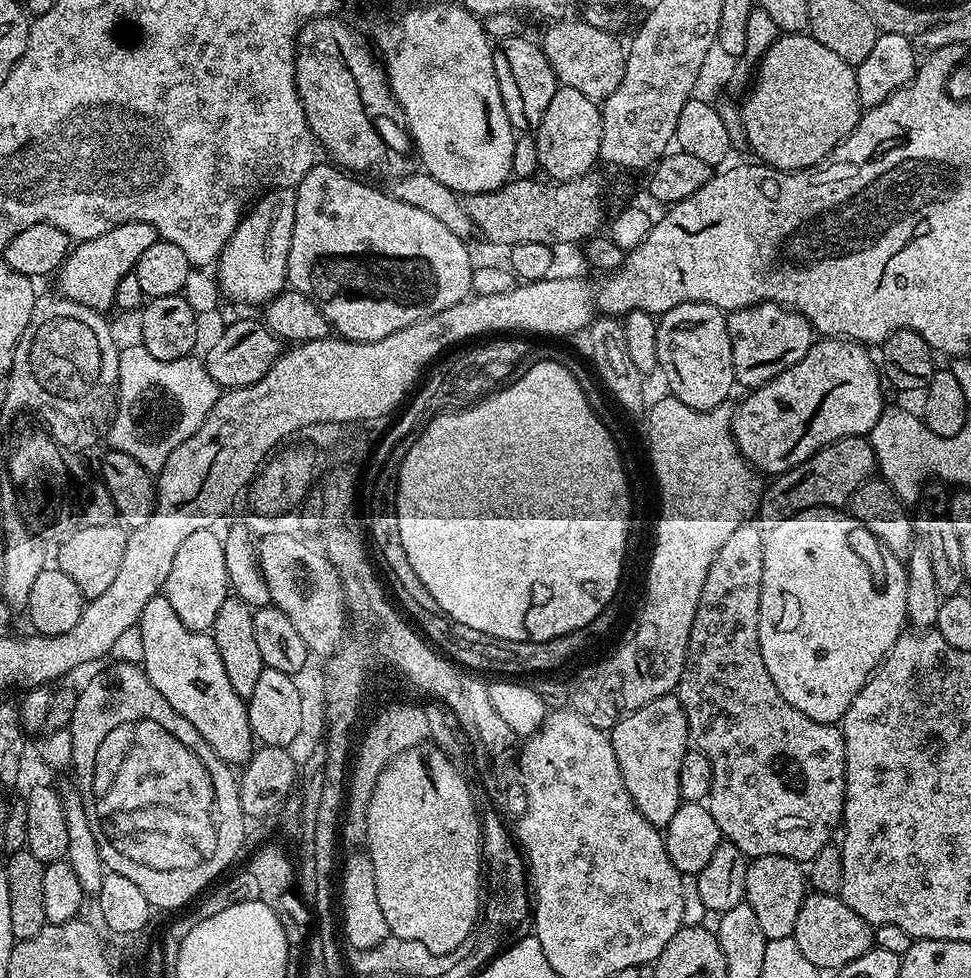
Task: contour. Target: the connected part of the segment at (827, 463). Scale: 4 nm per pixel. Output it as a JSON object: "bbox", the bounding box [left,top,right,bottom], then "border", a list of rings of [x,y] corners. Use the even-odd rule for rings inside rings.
{"bbox":[759,436,877,522],"border":[[[847,436],[841,440],[835,440],[833,444],[827,444],[824,448],[819,448],[813,456],[806,458],[798,466],[790,470],[779,473],[772,485],[763,489],[760,498],[759,515],[765,516],[768,522],[785,520],[788,516],[795,516],[797,512],[810,512],[818,508],[830,508],[840,510],[851,501],[854,490],[862,486],[877,471],[876,455],[871,443],[862,436]]]}

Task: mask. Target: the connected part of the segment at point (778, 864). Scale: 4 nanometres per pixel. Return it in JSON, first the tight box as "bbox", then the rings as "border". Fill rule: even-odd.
{"bbox":[744,854,806,941],"border":[[[778,854],[749,859],[744,899],[750,910],[754,910],[754,915],[758,917],[758,926],[768,941],[791,936],[798,922],[798,910],[802,910],[805,895],[806,872],[801,861]]]}

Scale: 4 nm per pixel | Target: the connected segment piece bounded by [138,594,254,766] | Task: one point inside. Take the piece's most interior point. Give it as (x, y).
(185, 667)

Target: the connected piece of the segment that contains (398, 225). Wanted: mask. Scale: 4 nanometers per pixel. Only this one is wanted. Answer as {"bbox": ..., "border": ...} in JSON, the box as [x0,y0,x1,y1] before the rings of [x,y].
{"bbox":[288,164,474,342],"border":[[[313,164],[306,178],[295,187],[288,284],[315,302],[318,310],[326,314],[337,337],[374,342],[468,299],[472,292],[474,261],[464,245],[467,243],[458,234],[446,230],[426,210],[418,210],[418,206],[410,206],[387,191],[379,192],[363,184],[368,183],[363,179],[328,164]]]}

